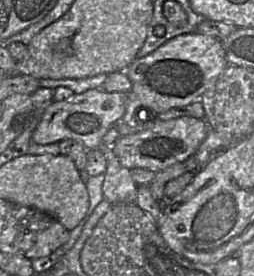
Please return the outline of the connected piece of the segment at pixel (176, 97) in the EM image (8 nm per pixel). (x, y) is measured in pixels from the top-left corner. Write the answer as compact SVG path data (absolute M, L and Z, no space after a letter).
M196 31L175 37L121 70L127 74L132 84L130 92L126 93L126 109L122 118L130 127L137 126L140 124L137 117L139 108L150 108L159 114L200 101L227 66L225 51L218 38Z

